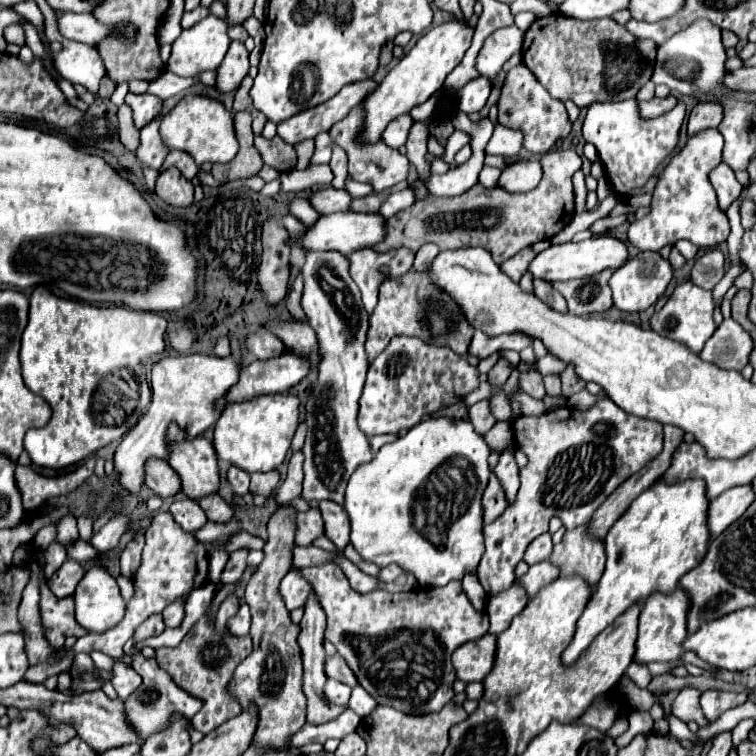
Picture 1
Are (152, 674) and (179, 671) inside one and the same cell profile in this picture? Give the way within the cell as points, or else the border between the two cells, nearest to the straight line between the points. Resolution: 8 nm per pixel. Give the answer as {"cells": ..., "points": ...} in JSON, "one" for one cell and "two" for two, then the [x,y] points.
{"cells":"two","points":[[156,659],[157,664],[167,672],[171,680],[179,688],[202,700],[202,708],[192,719]]}

